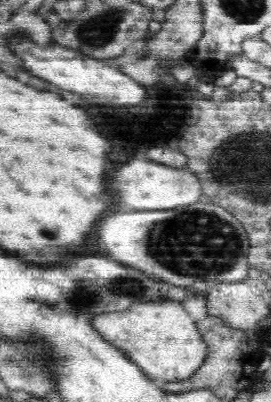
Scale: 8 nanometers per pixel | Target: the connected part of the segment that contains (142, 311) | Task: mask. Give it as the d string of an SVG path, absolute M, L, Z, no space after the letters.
M173 300L133 303L129 310L93 318L95 332L107 343L121 349L147 377L159 383L187 380L205 362L207 344L196 324L183 305Z

